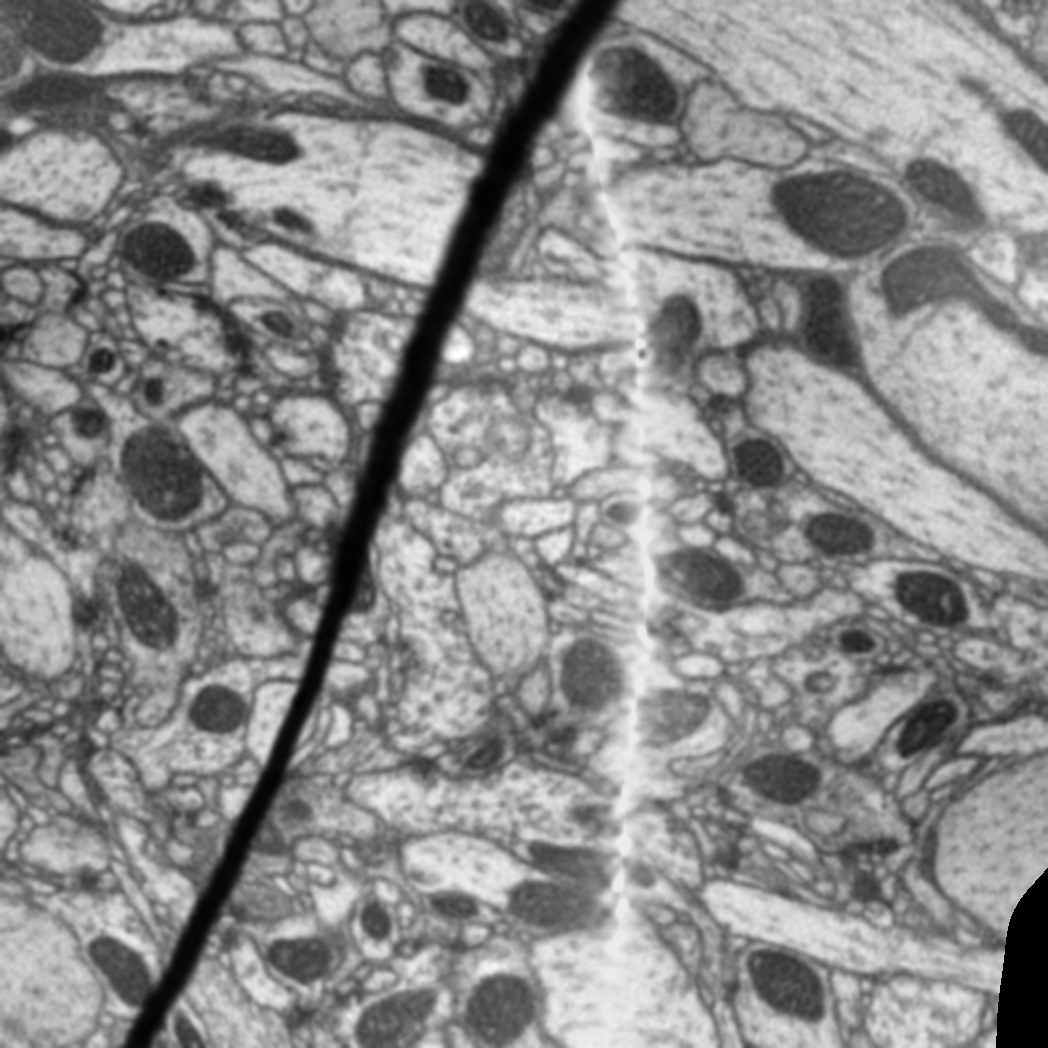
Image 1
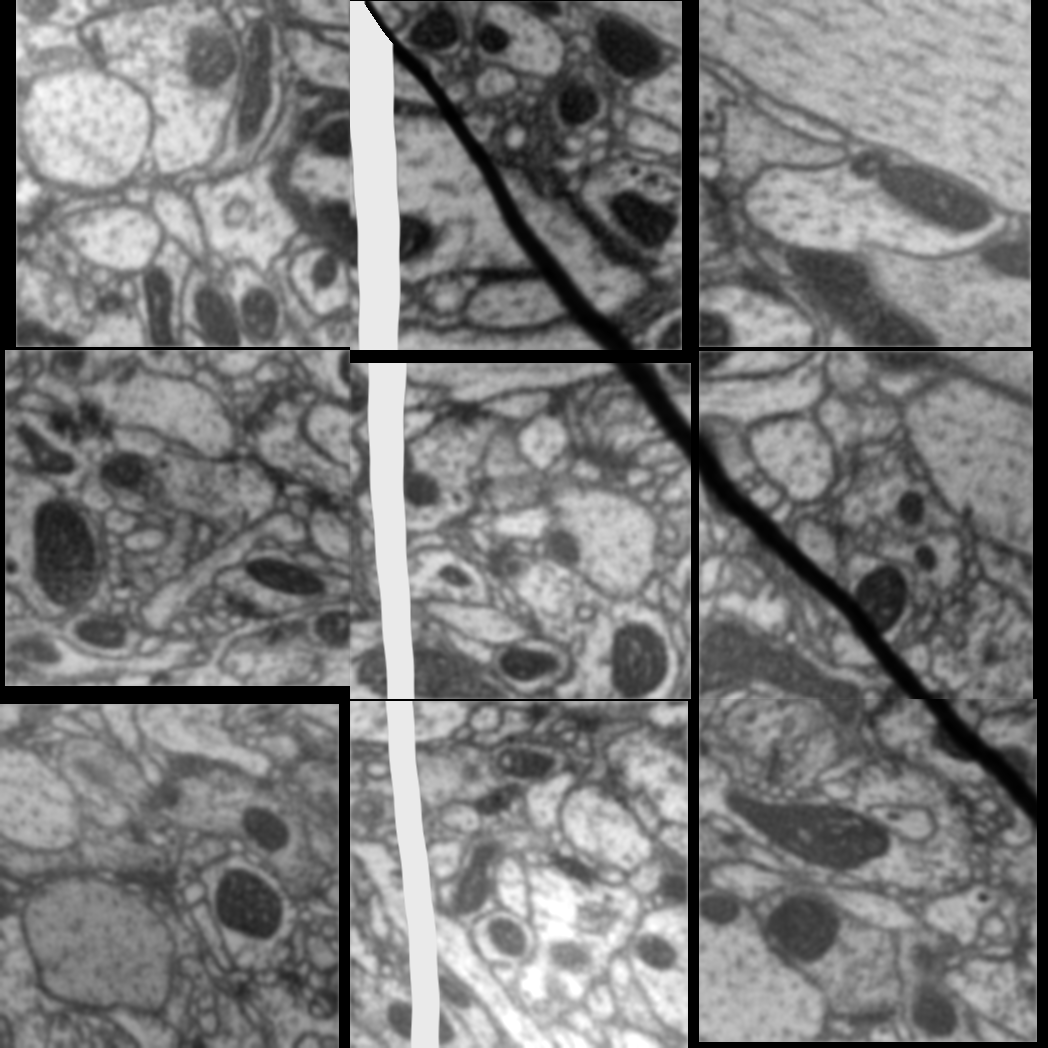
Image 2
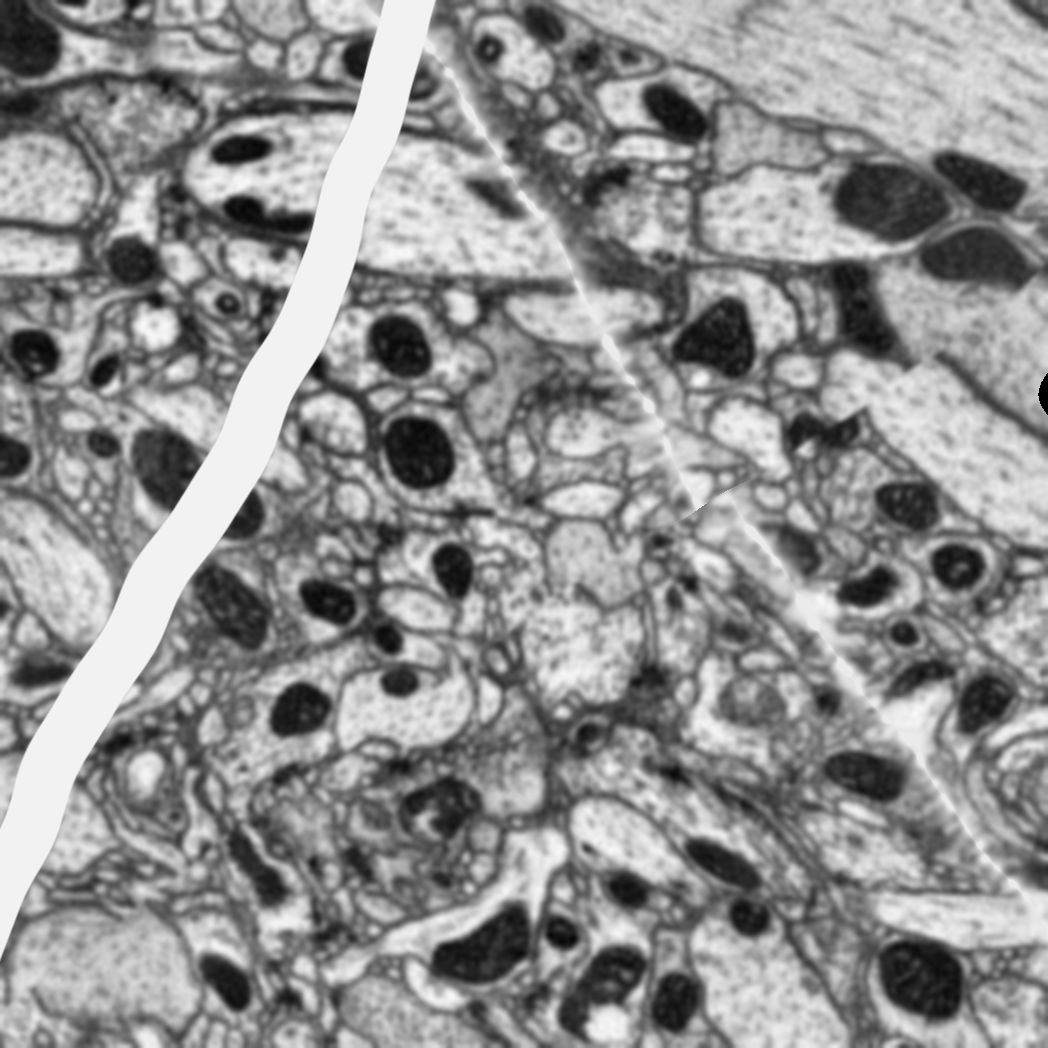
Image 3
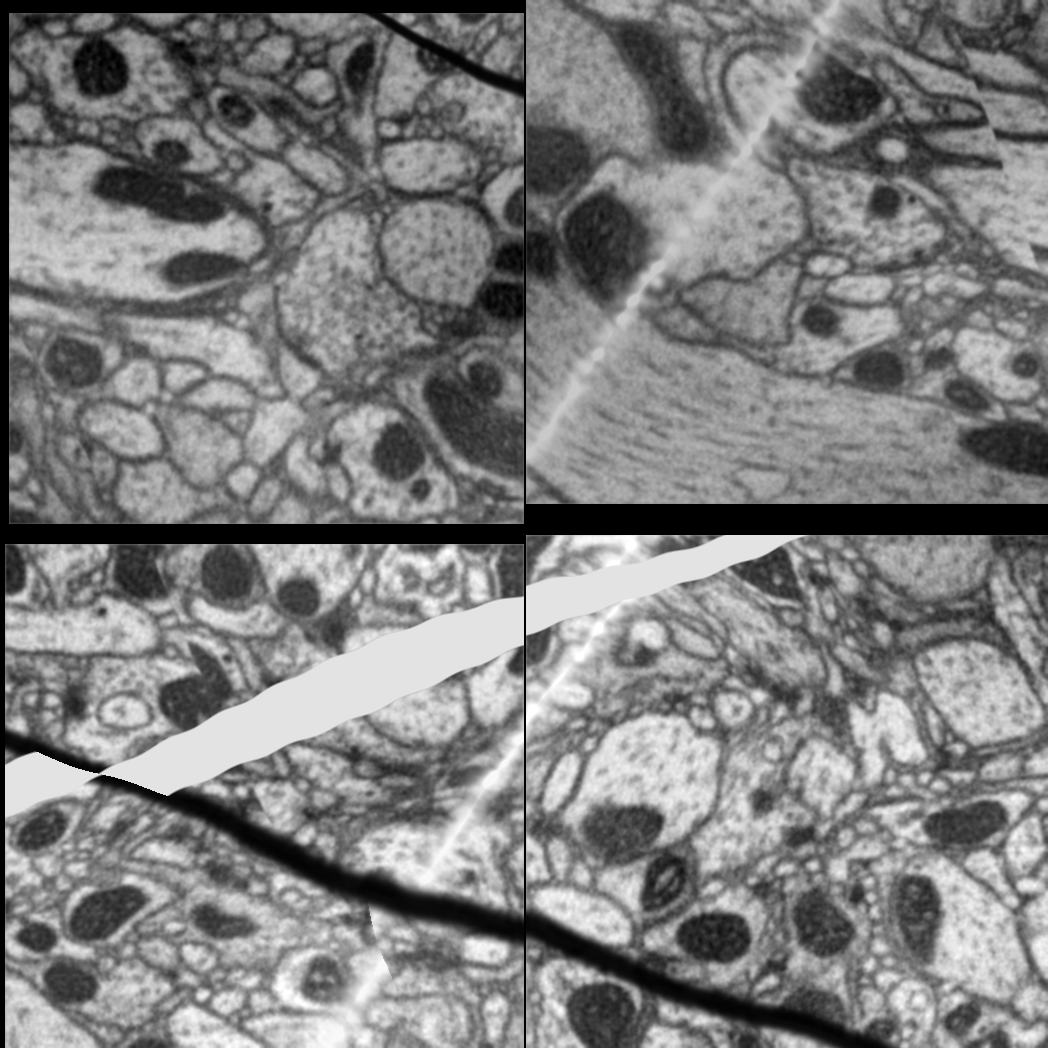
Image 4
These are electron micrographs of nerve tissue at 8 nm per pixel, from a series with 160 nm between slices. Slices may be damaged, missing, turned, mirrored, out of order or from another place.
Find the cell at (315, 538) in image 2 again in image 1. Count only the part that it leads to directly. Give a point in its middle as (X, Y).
(315, 505)

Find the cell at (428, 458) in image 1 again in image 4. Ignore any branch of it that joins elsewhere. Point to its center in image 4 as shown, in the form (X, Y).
(495, 1008)

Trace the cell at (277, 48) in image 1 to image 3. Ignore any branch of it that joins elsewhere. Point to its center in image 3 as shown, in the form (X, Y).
(216, 35)

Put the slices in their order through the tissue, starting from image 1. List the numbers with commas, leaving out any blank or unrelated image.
1, 3, 4, 2

